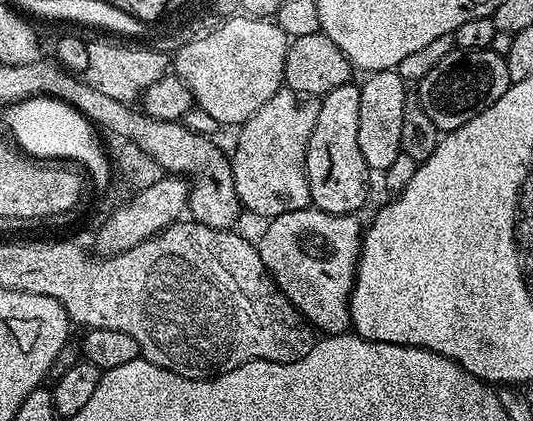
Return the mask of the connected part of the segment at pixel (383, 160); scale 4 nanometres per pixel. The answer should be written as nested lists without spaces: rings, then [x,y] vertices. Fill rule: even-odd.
[[[396,69],[375,70],[368,75],[366,82],[360,83],[361,95],[359,96],[359,152],[363,152],[363,160],[369,165],[370,171],[384,172],[391,168],[395,156],[401,152],[403,140],[403,108],[407,101],[407,84],[399,77]]]

